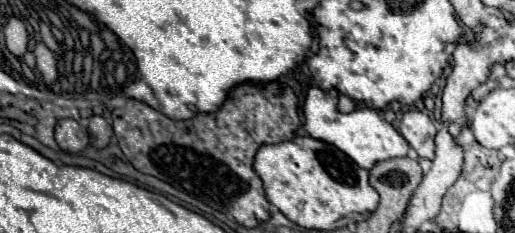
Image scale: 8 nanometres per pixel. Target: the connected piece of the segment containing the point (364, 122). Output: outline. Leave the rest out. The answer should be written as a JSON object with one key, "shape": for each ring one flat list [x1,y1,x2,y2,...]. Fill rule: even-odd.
{"shape":[[318,87,308,89,304,101,304,115,306,115,304,129,308,131,310,137,332,143,334,147,344,151,350,159,354,159,362,169,372,169,372,165,378,161,392,157,406,157,410,153,408,141,388,121,384,121,378,115,378,111,366,107,344,115,336,111,336,103,338,103,338,93,334,89,328,93,324,93]]}

